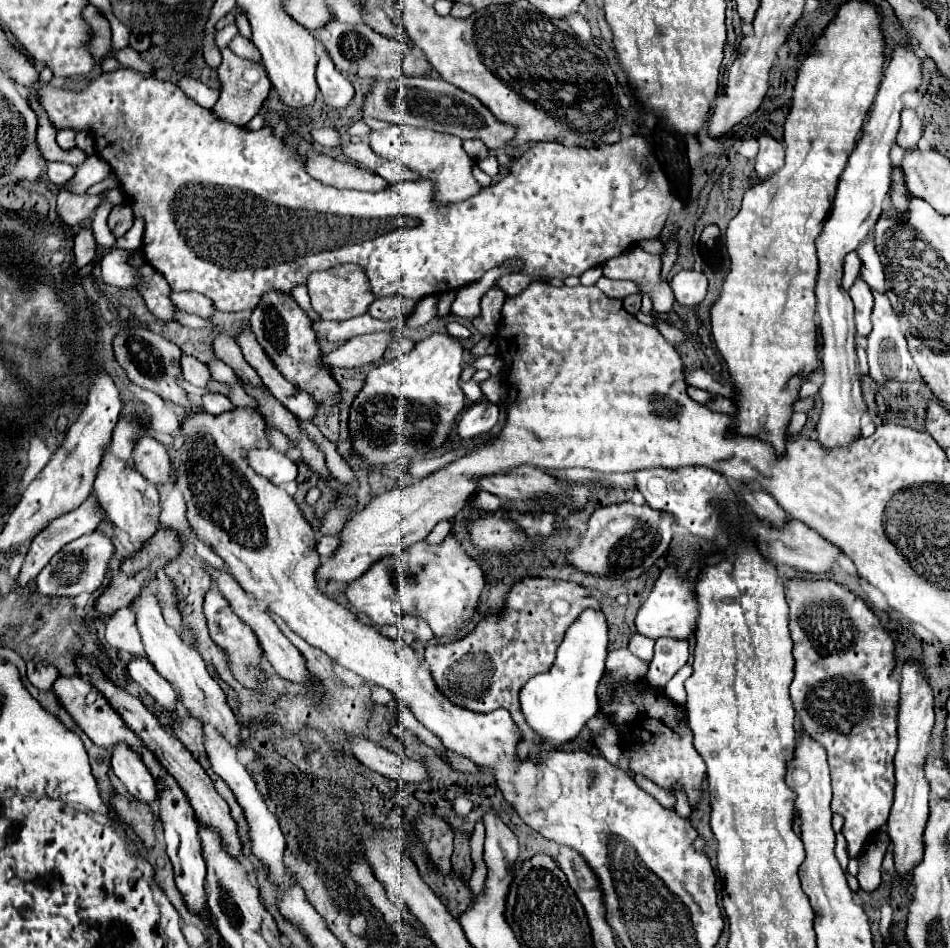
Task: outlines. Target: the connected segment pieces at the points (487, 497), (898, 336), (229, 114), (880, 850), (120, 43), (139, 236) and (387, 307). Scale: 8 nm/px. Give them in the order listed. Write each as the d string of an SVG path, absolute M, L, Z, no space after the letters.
M477 492L477 494L475 494L475 500L473 500L473 504L479 506L479 508L483 508L483 510L497 508L499 502L501 502L501 500L499 500L497 496L491 496L491 494L487 494L487 492Z
M873 292L873 298L875 298L875 306L873 306L873 314L871 314L871 322L873 322L873 330L871 334L867 336L867 358L869 358L869 374L875 382L879 384L885 384L887 380L907 380L911 368L915 366L913 364L913 358L907 350L907 340L905 340L905 334L899 326L899 318L897 314L893 312L891 308L891 302L885 294L881 292Z
M223 48L221 56L223 56L223 62L221 62L217 74L219 74L219 80L223 84L223 90L221 90L219 100L213 106L213 114L223 122L229 122L229 124L235 124L235 126L243 128L253 116L259 114L259 110L263 106L263 100L269 94L271 84L267 80L265 68L259 62L253 62L253 60L247 60L247 58L239 58L229 48Z
M877 832L873 838L867 840L867 844L863 846L863 852L859 856L861 866L859 866L859 886L867 892L875 890L881 884L881 862L883 862L883 854L889 848L889 836L885 832Z
M115 16L115 22L109 22L111 24L111 32L113 32L113 52L119 48L125 48L129 46L129 28L125 24L119 22L119 18Z
M137 218L134 221L134 224L131 227L131 229L124 236L117 239L115 247L130 250L140 248L143 242L143 230L144 230L143 219Z
M393 296L389 300L373 300L373 304L369 306L369 314L381 320L391 320L397 318L399 314L413 314L417 306L417 300L407 300L403 296Z

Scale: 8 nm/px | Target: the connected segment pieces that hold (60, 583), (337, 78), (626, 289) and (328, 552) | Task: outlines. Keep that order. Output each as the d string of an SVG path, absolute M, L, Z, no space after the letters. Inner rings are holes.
M93 532L73 540L59 550L37 576L37 590L45 596L79 596L81 592L95 592L107 574L109 562L115 554L115 544L103 532ZM77 560L77 562L75 562Z
M319 50L317 84L319 84L325 104L329 104L331 108L341 110L351 104L353 94L355 94L351 82L347 82L347 78L335 68L335 64L331 64L331 58L323 50Z
M605 276L597 282L597 286L601 288L601 292L603 292L605 296L617 298L617 300L623 300L625 296L639 292L637 284L633 284L633 282L627 282L627 280L609 280L609 278L605 278Z
M323 536L323 538L317 542L317 548L319 548L319 556L321 556L321 558L333 556L335 550L339 548L339 536Z

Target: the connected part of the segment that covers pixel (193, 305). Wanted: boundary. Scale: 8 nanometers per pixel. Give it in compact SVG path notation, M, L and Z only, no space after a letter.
M173 292L171 294L171 300L183 310L183 312L189 312L189 314L197 314L201 318L211 318L217 310L213 306L213 302L203 296L203 294L197 294L197 292Z

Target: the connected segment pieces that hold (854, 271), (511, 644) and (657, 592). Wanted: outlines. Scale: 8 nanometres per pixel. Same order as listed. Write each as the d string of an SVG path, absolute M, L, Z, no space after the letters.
M849 252L845 258L845 274L843 274L843 288L849 290L851 284L857 280L859 276L859 268L861 268L861 260L855 252Z
M525 576L509 590L503 608L489 612L471 634L449 644L427 644L425 666L451 702L473 712L491 712L495 708L509 710L523 734L519 754L527 756L529 750L537 748L541 738L525 722L519 706L519 690L531 676L551 668L555 650L563 642L567 628L589 608L597 612L603 610L601 602L583 586L567 580Z
M669 564L661 570L659 578L653 584L651 594L643 602L639 614L637 614L637 632L657 640L657 638L677 638L677 640L687 640L689 636L695 634L697 630L697 618L699 618L699 606L695 600L695 584L697 580L687 580L677 572L675 564Z

